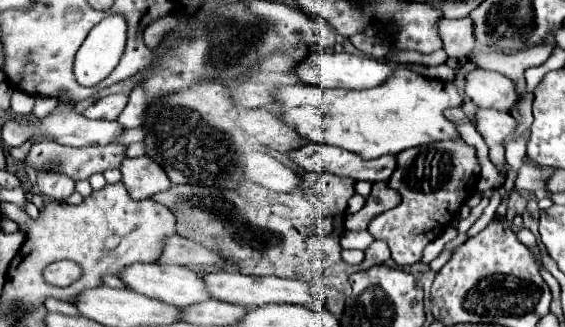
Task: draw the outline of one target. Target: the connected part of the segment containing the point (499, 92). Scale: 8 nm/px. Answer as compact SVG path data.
M473 69L465 75L465 95L477 107L489 107L489 109L499 109L499 111L509 111L509 113L515 111L517 93L515 93L513 107L507 109L509 103L505 103L505 87L513 87L513 91L515 91L513 81L495 71Z

